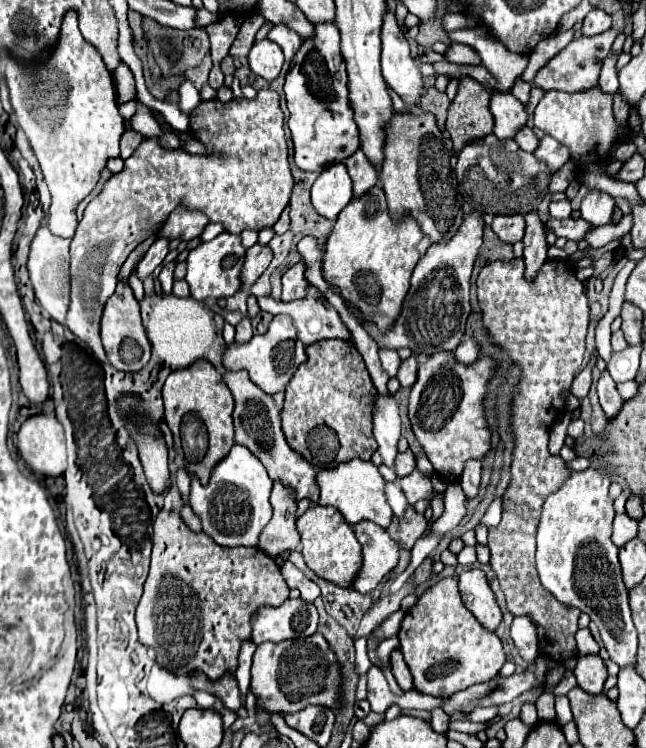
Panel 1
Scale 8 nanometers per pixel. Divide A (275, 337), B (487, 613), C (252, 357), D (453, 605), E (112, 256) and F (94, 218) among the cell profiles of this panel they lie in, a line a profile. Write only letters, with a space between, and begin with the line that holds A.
A C
B
D
E F

